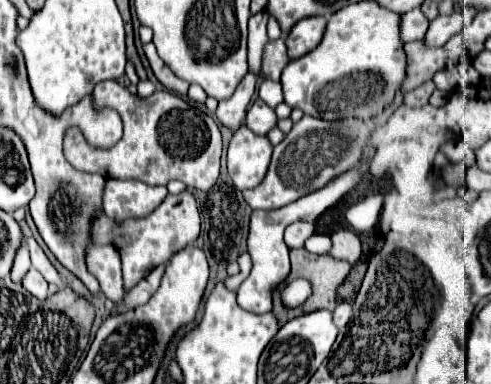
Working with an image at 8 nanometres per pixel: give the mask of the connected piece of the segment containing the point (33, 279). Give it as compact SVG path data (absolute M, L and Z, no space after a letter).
M31 268L31 270L23 276L21 284L23 284L25 290L29 290L29 292L31 292L33 296L37 296L39 300L45 300L45 298L47 298L47 282L45 282L45 278L41 278L41 274L37 274L37 270Z

